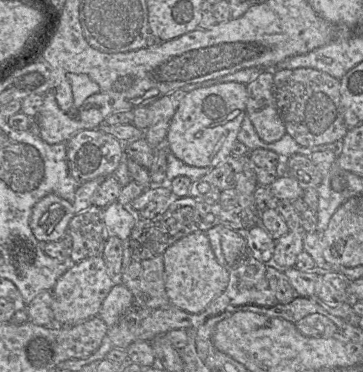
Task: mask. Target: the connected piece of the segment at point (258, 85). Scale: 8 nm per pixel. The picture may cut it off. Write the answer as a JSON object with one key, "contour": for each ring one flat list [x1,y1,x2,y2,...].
{"contour":[[264,70,246,84,247,115,264,142,275,142,286,134,273,93,273,71]]}

